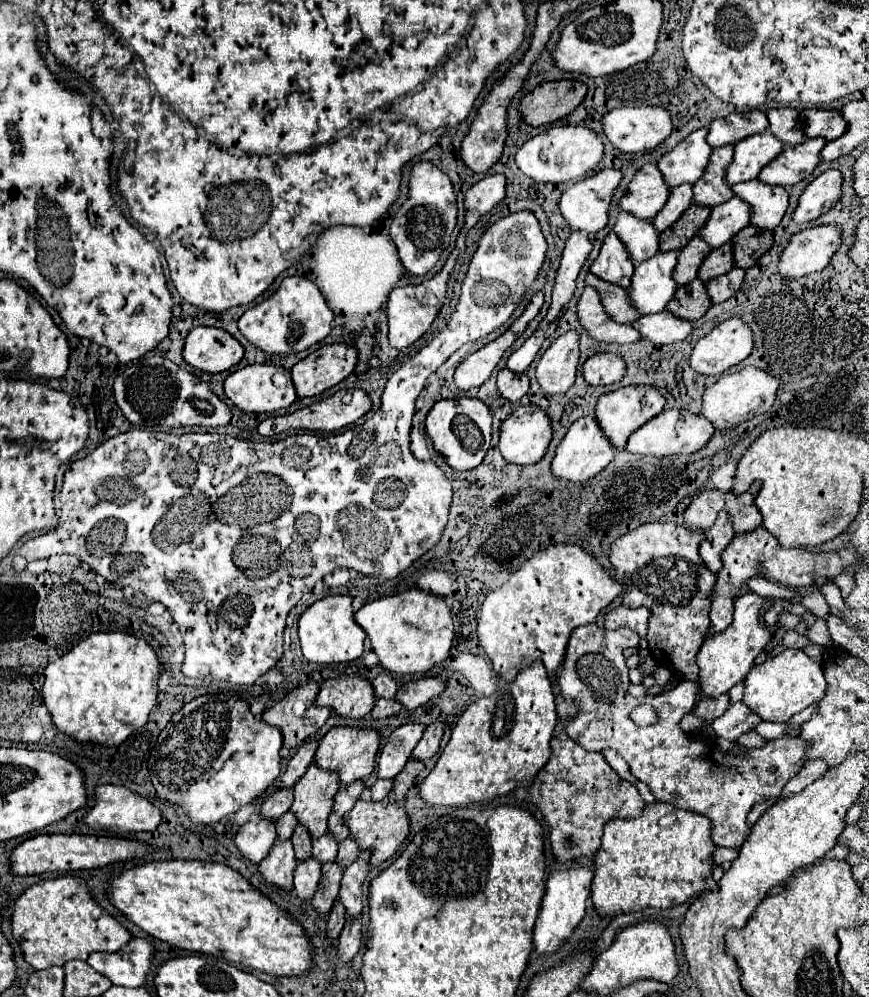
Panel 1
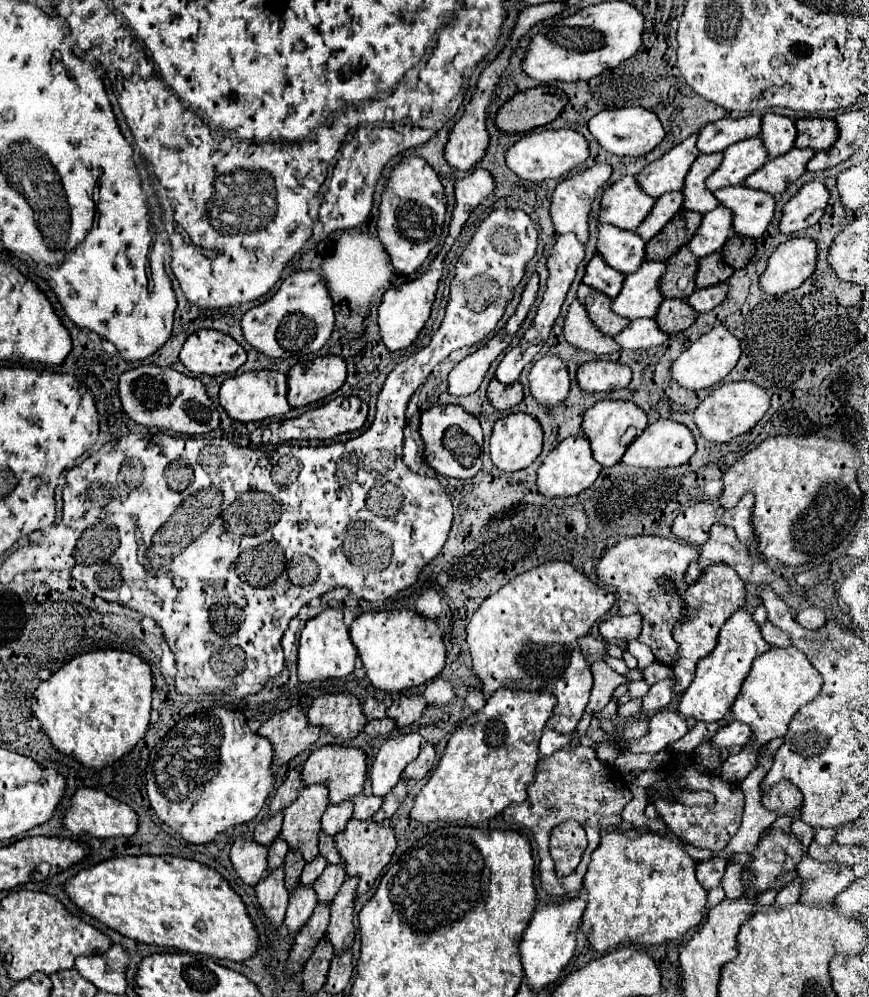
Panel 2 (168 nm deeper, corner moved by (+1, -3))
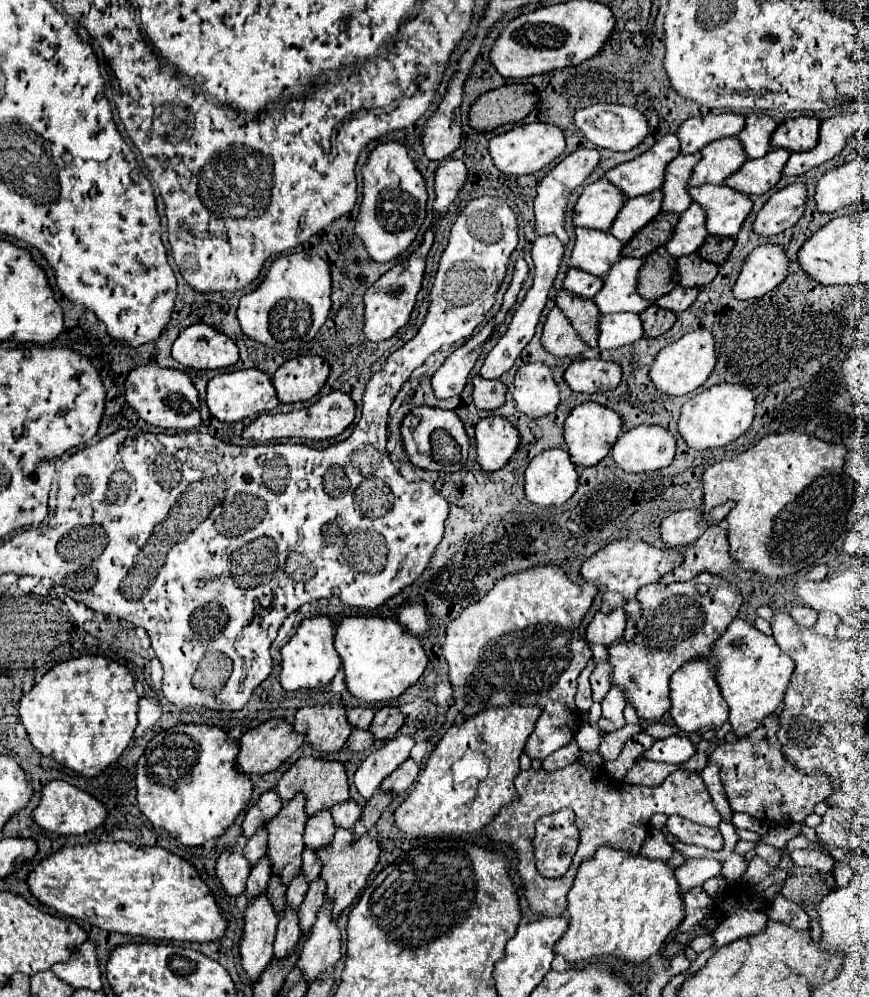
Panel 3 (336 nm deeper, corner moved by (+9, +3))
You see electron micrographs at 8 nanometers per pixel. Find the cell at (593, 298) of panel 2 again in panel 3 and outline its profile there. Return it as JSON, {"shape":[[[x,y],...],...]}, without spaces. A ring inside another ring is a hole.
{"shape":[[[559,290],[557,294],[557,306],[563,310],[563,314],[571,320],[573,328],[579,332],[579,336],[591,346],[597,346],[597,336],[599,336],[599,320],[601,312],[597,310],[593,300],[567,294],[567,290]]]}

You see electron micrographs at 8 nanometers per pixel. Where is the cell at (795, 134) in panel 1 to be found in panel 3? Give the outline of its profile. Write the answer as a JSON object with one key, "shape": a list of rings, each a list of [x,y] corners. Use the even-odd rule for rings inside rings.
{"shape":[[[749,114],[745,128],[739,132],[739,140],[747,152],[747,158],[761,158],[771,150],[771,134],[777,122],[767,114]]]}

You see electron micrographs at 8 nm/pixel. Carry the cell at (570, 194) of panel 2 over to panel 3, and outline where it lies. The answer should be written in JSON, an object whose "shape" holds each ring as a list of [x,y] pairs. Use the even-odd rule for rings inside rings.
{"shape":[[[577,150],[569,154],[565,160],[561,160],[539,184],[537,188],[537,198],[535,198],[535,230],[537,234],[555,234],[563,244],[569,242],[569,236],[565,232],[565,210],[567,210],[567,200],[571,192],[581,186],[589,174],[595,170],[599,164],[599,152],[597,150]]]}

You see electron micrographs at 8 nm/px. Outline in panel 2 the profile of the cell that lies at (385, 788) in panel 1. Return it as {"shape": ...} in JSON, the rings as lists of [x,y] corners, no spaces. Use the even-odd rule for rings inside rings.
{"shape":[[[355,796],[353,798],[353,818],[355,820],[369,820],[383,804],[383,798],[377,796]]]}

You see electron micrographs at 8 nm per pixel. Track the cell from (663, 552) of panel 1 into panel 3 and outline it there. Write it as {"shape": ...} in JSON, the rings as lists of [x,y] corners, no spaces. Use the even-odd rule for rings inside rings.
{"shape":[[[625,538],[625,540],[615,540],[607,544],[603,550],[587,558],[581,566],[581,576],[603,592],[603,606],[601,606],[603,612],[613,612],[615,608],[623,608],[627,612],[627,628],[625,628],[623,638],[633,640],[637,634],[639,616],[643,614],[641,604],[637,600],[639,588],[645,584],[659,582],[663,574],[671,572],[679,564],[683,564],[683,554],[675,548],[657,548],[643,540]]]}

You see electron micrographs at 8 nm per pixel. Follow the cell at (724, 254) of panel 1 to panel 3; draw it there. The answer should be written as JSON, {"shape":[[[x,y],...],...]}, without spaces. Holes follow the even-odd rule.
{"shape":[[[689,254],[689,256],[681,256],[677,260],[677,270],[679,270],[679,284],[681,286],[701,288],[717,276],[719,266],[713,262],[705,262],[699,254]]]}

